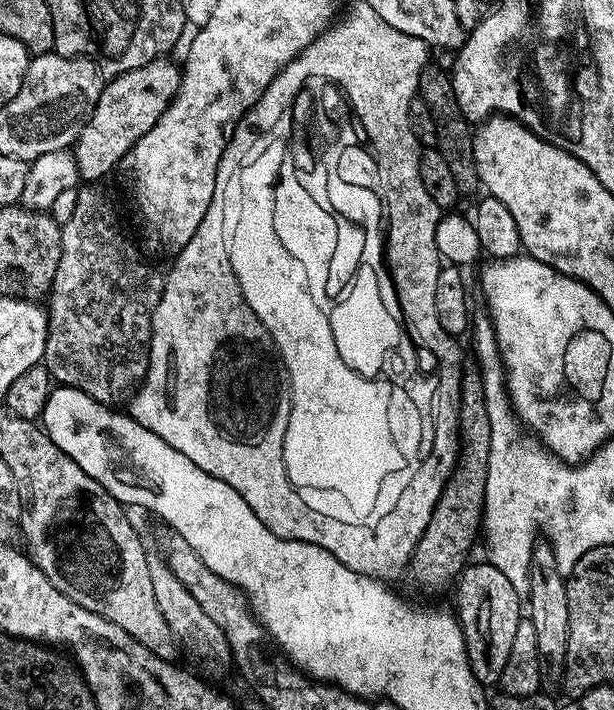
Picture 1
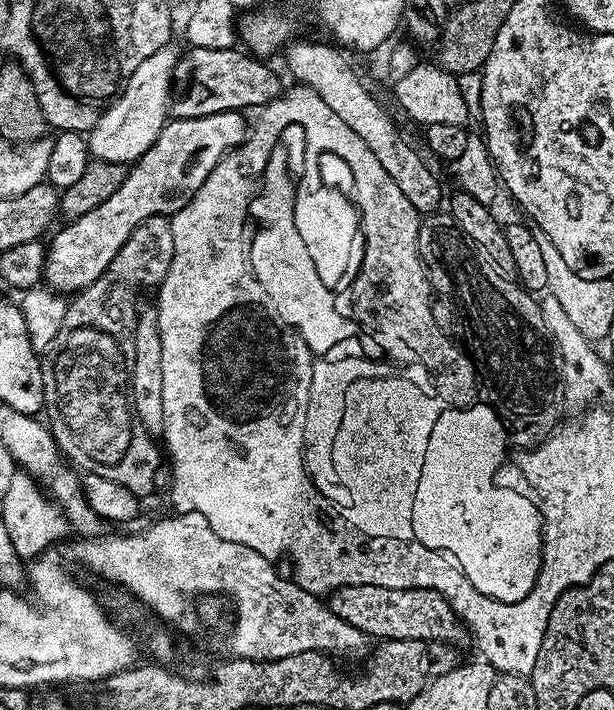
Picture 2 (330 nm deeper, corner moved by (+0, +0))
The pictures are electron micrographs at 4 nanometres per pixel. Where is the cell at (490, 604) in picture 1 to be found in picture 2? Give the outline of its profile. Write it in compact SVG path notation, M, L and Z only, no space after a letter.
M365 584L362 586L342 586L327 597L326 603L330 611L338 614L338 618L342 618L342 622L350 622L350 626L362 630L364 635L369 638L379 638L380 640L441 640L443 644L451 644L453 646L460 646L464 636L466 640L466 629L463 620L456 615L456 611L453 610L446 597L432 588L391 588L390 586L366 586Z

